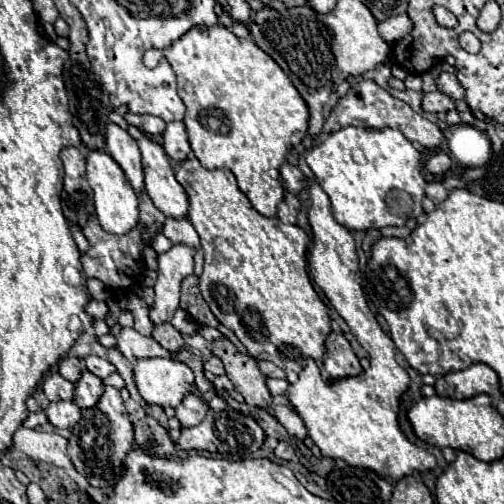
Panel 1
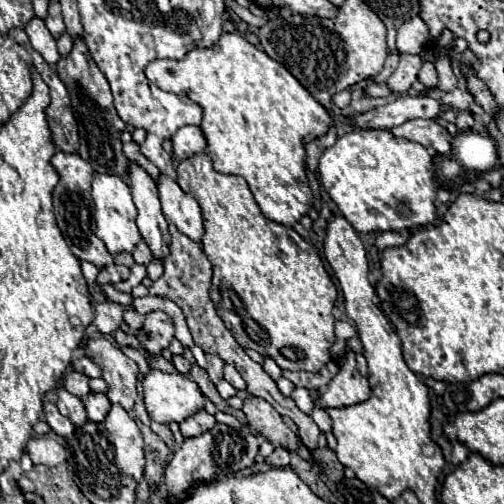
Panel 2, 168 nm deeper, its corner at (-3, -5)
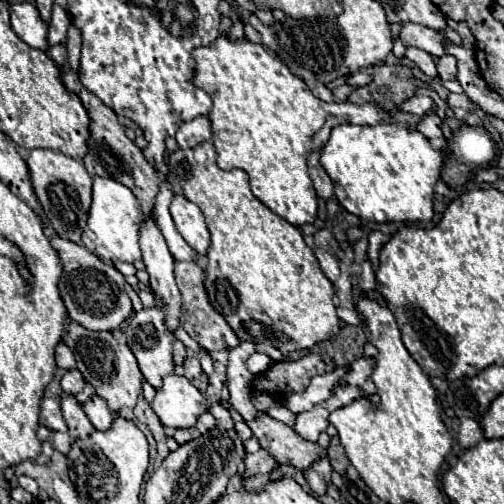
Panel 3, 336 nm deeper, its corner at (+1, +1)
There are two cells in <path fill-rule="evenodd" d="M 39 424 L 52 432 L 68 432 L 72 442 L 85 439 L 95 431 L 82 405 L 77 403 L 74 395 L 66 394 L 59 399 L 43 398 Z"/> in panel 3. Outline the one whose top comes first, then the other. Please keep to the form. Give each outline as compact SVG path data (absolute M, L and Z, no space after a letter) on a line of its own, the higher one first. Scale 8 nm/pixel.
M63 394L59 398L64 421L67 423L68 435L72 442L85 439L93 434L95 427L83 412L82 405L75 400L74 395Z
M43 398L39 424L47 427L52 432L68 432L67 423L64 421L60 400L58 398Z

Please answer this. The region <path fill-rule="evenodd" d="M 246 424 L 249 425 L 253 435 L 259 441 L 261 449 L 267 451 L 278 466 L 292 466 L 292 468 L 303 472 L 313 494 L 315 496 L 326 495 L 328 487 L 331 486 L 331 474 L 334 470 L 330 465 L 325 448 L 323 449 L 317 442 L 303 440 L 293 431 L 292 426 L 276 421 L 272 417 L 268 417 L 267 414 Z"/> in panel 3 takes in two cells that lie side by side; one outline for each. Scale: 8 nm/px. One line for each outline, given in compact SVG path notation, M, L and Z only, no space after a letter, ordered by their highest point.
M267 414L246 424L259 441L261 449L267 451L278 466L292 466L304 474L314 463L328 458L327 450L319 443L303 440L292 426L276 421Z
M329 458L320 459L314 463L310 469L305 472L305 477L311 491L315 496L324 496L331 486L331 474L333 468L330 465Z

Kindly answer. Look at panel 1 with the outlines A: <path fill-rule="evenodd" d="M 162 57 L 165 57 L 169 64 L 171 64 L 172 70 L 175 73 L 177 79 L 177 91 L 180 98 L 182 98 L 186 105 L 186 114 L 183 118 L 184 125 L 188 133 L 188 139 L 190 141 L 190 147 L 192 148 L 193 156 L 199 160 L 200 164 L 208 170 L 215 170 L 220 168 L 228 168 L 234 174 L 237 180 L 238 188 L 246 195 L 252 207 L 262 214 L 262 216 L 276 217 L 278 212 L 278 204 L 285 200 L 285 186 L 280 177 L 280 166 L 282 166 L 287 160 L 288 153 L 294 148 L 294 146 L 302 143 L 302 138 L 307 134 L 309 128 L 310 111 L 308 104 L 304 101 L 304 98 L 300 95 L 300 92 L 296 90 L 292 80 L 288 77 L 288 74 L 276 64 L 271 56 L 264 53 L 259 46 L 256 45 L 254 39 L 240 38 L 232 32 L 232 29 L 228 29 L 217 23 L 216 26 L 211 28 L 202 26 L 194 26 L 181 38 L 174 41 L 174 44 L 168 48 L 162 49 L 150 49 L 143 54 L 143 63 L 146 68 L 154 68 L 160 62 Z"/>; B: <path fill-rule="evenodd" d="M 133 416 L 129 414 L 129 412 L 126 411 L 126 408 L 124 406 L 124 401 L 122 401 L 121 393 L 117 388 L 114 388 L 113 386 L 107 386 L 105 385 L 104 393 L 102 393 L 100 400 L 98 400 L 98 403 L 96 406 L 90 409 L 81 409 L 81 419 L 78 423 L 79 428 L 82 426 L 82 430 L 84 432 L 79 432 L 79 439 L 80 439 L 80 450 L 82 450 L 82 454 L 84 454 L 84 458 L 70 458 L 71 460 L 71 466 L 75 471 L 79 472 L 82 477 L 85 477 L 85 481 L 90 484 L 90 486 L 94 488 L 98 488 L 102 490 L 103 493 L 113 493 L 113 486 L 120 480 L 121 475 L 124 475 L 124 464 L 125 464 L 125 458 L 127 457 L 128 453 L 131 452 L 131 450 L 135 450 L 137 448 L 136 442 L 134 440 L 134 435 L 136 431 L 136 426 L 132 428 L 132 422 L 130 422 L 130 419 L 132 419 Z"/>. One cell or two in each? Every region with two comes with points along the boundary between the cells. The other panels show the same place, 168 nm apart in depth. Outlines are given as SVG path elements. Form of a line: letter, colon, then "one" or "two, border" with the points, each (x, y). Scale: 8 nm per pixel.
A: one
B: one

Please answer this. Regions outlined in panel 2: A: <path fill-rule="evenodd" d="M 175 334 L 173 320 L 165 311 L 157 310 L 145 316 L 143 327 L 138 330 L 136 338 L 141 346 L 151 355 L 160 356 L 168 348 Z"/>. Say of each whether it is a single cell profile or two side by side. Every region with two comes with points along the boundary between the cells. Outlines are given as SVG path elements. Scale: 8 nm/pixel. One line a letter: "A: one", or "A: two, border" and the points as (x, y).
A: one

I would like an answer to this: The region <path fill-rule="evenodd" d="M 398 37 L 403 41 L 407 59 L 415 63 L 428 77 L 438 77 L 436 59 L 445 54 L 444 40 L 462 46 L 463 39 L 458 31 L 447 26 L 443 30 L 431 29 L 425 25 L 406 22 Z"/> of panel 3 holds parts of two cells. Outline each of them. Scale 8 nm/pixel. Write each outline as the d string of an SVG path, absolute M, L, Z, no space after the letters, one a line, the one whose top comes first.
M406 22L402 24L398 37L404 45L421 49L435 59L445 54L444 40L449 40L453 45L463 45L461 35L449 26L443 30L435 30L425 25Z
M406 46L404 58L405 57L410 59L411 62L413 61L428 77L438 77L436 59L429 55L429 53L412 46Z

